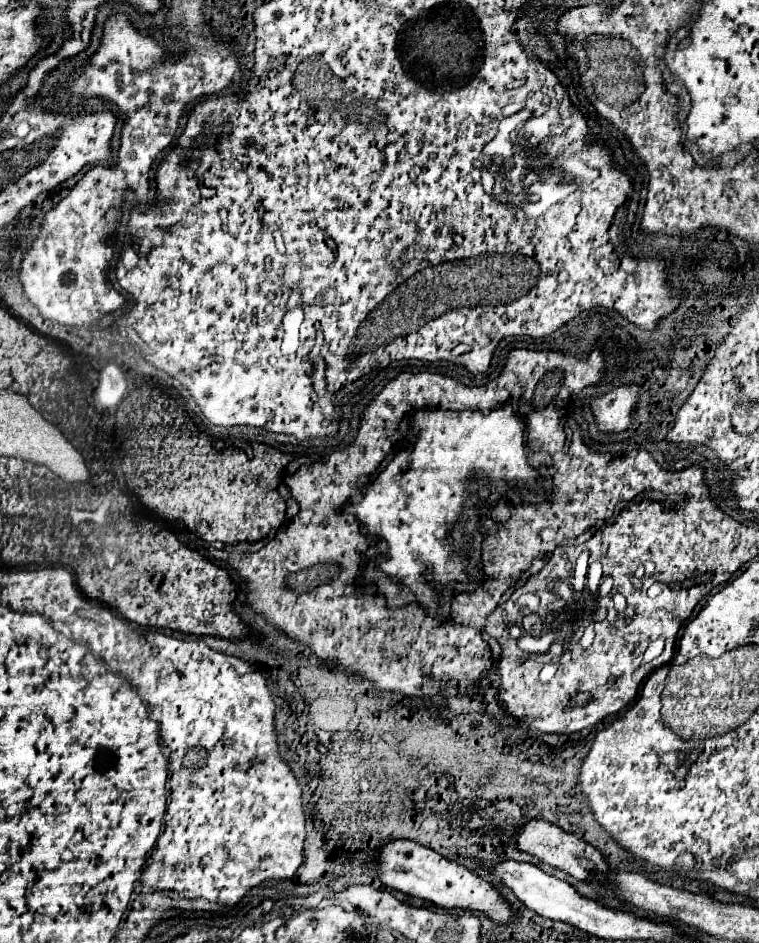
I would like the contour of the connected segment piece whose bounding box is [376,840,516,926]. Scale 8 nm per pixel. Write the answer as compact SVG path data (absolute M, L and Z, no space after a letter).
M394 840L394 842L384 844L380 848L376 870L380 872L384 886L422 898L426 902L434 902L438 908L476 910L502 926L514 922L516 912L510 908L508 900L500 894L500 890L494 884L472 874L464 866L442 858L438 852L428 850L422 844L416 844L410 840Z

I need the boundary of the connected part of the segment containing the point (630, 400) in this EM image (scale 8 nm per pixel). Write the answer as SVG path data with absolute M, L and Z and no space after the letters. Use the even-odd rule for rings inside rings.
M630 384L630 386L618 386L594 398L590 410L596 418L600 432L618 434L630 428L636 404L638 404L638 388Z

